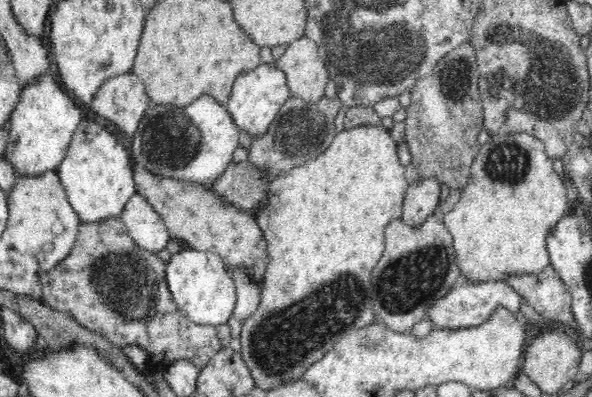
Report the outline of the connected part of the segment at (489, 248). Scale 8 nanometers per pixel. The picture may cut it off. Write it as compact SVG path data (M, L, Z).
M526 131L490 137L478 148L467 186L461 191L454 207L440 214L453 235L461 273L474 282L496 280L501 274L539 273L549 265L544 235L564 213L568 197L566 185L554 171L554 161L550 161L546 153L543 141Z

